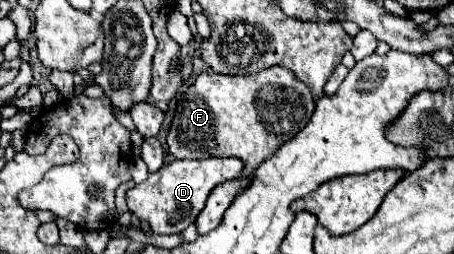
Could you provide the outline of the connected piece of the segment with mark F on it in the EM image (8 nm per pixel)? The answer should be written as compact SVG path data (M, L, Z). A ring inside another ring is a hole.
M269 67L253 75L201 73L177 101L167 147L175 159L237 157L245 165L241 177L247 177L301 131L301 121L307 125L313 109L311 91L283 67Z

